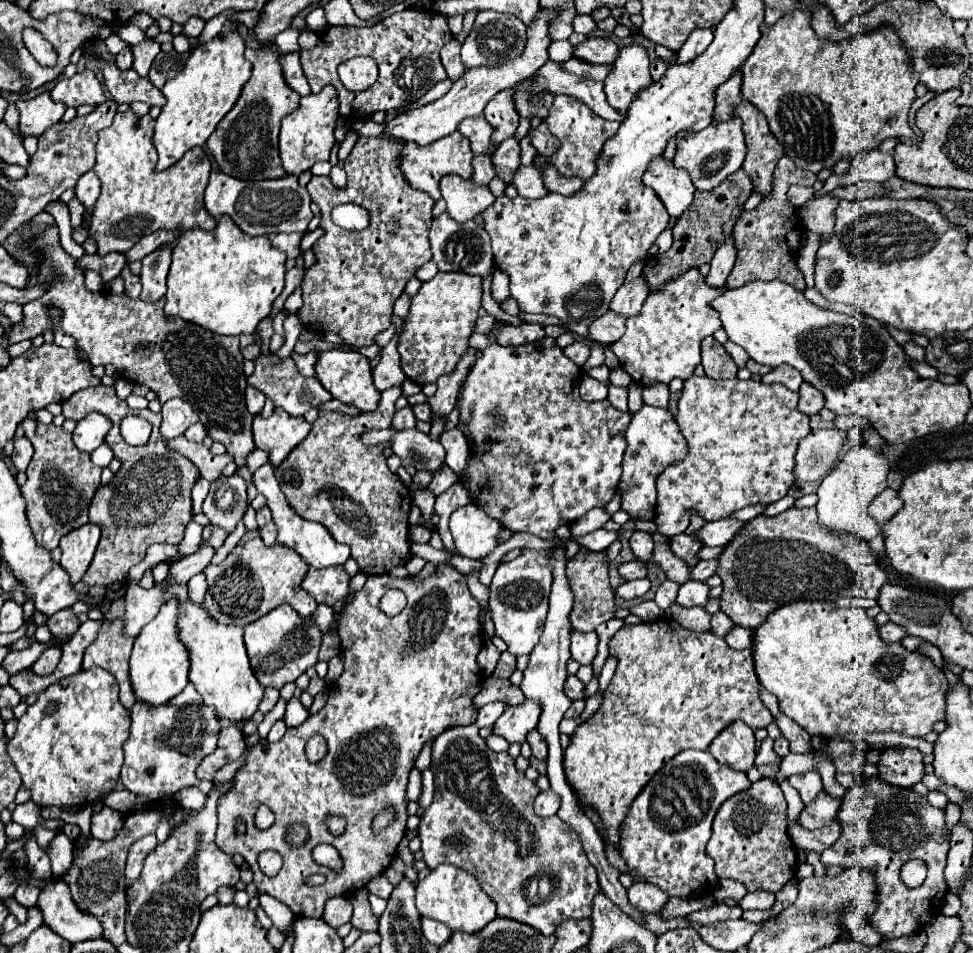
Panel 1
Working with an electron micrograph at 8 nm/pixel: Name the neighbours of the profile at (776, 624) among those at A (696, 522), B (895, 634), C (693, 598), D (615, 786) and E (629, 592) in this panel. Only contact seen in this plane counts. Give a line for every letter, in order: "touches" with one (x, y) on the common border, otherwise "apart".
A: apart
B: touches (884, 639)
C: apart
D: touches (755, 670)
E: apart

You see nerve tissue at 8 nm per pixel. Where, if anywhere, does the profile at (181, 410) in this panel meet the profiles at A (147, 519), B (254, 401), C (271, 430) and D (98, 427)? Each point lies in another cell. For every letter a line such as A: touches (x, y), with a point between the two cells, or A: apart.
A: touches (160, 427)
B: apart
C: apart
D: apart

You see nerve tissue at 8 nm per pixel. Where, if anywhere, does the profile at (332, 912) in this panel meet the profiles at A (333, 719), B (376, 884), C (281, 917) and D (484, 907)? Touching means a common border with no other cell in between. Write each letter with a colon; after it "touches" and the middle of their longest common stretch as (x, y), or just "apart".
A: touches (329, 899)
B: apart
C: apart
D: apart

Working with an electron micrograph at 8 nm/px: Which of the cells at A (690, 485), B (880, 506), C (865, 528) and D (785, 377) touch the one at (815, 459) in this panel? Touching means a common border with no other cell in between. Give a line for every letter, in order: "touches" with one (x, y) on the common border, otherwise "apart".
A: touches (795, 454)
B: apart
C: touches (831, 470)
D: apart

